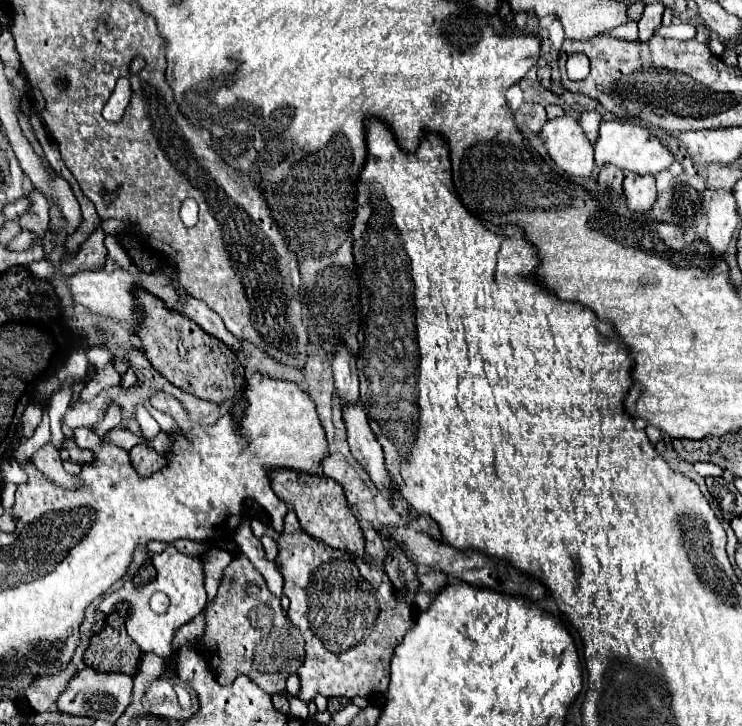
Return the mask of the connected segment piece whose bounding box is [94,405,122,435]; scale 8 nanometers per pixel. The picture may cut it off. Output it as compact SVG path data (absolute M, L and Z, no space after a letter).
M110 405L110 407L108 407L108 413L106 413L106 417L104 417L104 421L98 423L94 429L96 429L98 433L104 435L106 431L118 427L118 425L120 425L120 419L122 419L122 411L120 411L120 407L118 407L118 405Z

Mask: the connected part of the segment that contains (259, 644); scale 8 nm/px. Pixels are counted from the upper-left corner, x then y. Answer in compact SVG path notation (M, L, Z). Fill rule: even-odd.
M242 553L238 555L224 571L218 597L216 601L208 603L206 607L206 635L200 641L200 651L206 657L210 671L222 685L232 685L238 675L250 677L258 687L262 687L266 693L282 693L286 691L286 679L290 675L298 675L298 669L304 663L304 639L298 631L298 627L286 617L282 611L280 599L266 587L264 577L256 571L252 561Z

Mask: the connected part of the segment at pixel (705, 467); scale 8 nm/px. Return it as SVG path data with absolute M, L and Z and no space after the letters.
M694 463L694 469L702 477L718 477L718 475L722 475L722 469L718 465L714 465L714 463Z

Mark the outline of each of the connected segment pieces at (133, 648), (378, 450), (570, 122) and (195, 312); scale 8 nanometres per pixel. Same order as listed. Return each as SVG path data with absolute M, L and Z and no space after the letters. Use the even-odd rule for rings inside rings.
M118 603L116 613L106 617L102 631L92 635L90 645L84 653L84 663L96 671L120 671L126 675L136 675L140 661L140 647L130 639L124 625L124 615L128 615L128 605Z
M360 401L358 403L344 403L342 421L346 425L346 437L348 437L348 445L350 445L352 455L370 473L374 485L382 493L390 495L394 487L390 483L390 475L384 465L384 451L368 425L364 405Z
M566 109L562 117L546 121L540 133L548 155L570 177L588 177L594 169L594 147L578 123L580 113L582 109Z
M184 291L184 299L188 299L188 307L184 307L186 311L186 317L190 317L194 323L198 323L208 335L212 337L218 337L220 341L224 341L232 351L240 353L242 351L242 343L240 339L236 339L222 323L222 319L218 317L218 313L214 313L206 303L190 297L186 291Z

